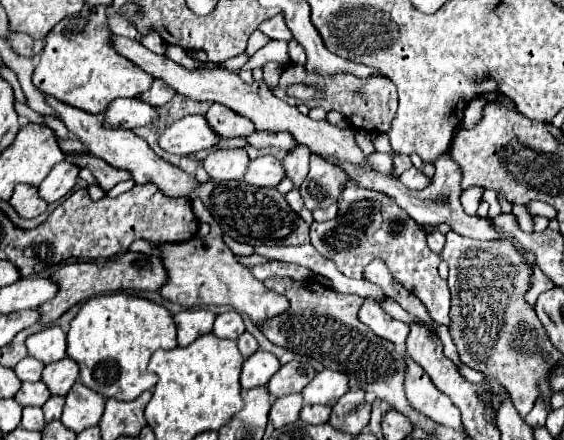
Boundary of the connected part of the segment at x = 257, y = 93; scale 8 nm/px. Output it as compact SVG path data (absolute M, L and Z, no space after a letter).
M113 35L111 37L111 47L123 55L125 59L133 61L139 69L149 73L153 79L165 81L171 89L175 89L179 95L185 95L193 101L209 101L209 103L221 103L229 109L233 109L237 115L253 121L255 131L289 131L297 141L307 145L315 153L323 155L333 155L337 159L347 159L351 163L363 163L369 165L371 169L391 175L393 171L393 157L391 153L375 153L371 157L365 157L363 151L357 147L353 131L351 129L339 129L327 121L313 121L311 117L305 117L299 113L297 107L287 105L285 101L277 99L271 89L267 87L265 81L253 81L253 83L243 83L241 77L233 71L227 69L203 69L203 71L187 71L181 65L173 63L171 59L163 55L155 55L149 49L145 49L139 41L131 41L127 37Z

